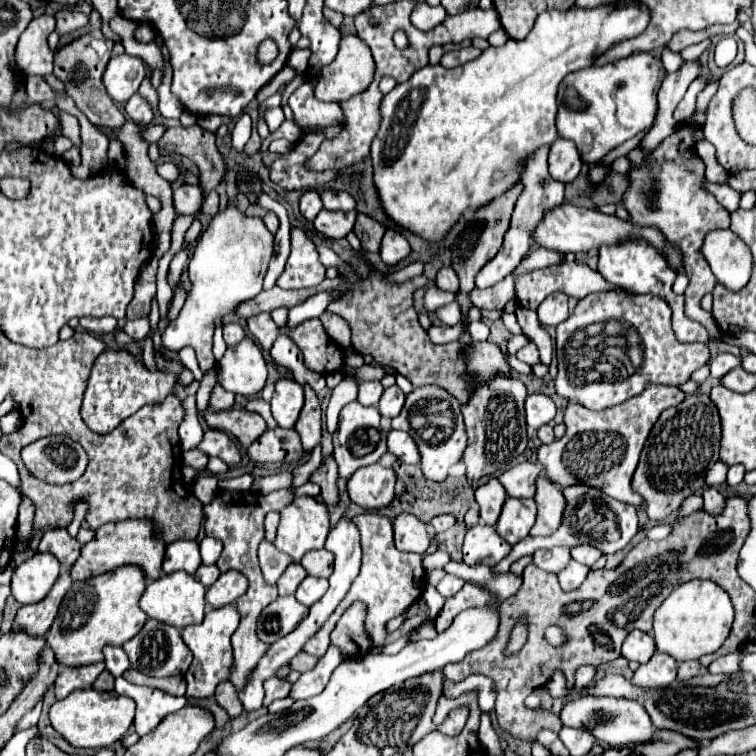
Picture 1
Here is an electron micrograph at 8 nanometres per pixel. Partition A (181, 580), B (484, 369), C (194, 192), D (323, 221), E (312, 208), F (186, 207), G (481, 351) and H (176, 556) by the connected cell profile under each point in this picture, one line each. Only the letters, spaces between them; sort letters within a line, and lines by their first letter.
A
B G
C F
D
E
H

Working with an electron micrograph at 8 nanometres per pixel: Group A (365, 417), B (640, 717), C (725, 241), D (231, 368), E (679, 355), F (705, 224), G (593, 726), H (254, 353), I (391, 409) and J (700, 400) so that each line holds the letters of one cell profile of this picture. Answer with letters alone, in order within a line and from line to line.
A
B G
C
D H
E
F
I
J

